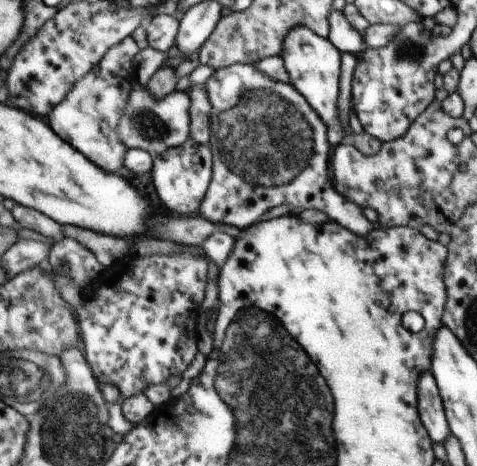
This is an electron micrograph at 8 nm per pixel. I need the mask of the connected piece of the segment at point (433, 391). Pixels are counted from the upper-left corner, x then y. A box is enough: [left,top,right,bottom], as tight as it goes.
[420,372,448,444]

